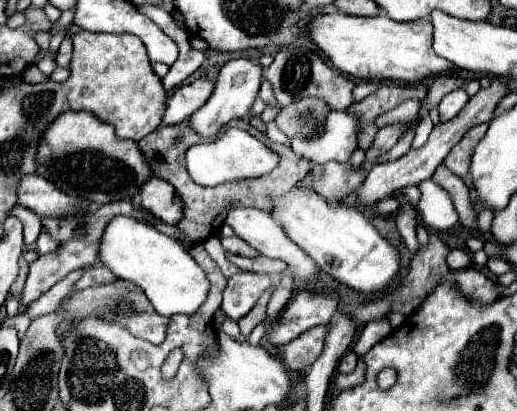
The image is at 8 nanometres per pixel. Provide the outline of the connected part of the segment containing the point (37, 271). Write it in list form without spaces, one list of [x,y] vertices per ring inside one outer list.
[[[120,200],[120,202],[110,202],[110,204],[104,204],[100,206],[88,220],[86,224],[86,232],[84,236],[82,234],[76,234],[70,242],[64,242],[60,246],[60,250],[56,254],[50,254],[50,256],[40,256],[38,260],[34,260],[30,264],[30,272],[28,272],[28,280],[26,280],[26,286],[22,290],[22,296],[20,296],[20,308],[18,308],[18,314],[24,314],[28,310],[28,306],[38,300],[46,290],[50,290],[58,280],[62,280],[66,274],[78,270],[78,268],[84,268],[84,266],[92,266],[94,262],[98,262],[98,246],[102,242],[102,234],[104,234],[104,228],[106,224],[114,218],[114,216],[134,216],[136,220],[144,220],[150,224],[150,218],[152,214],[142,208],[142,206],[136,206],[128,200]]]

